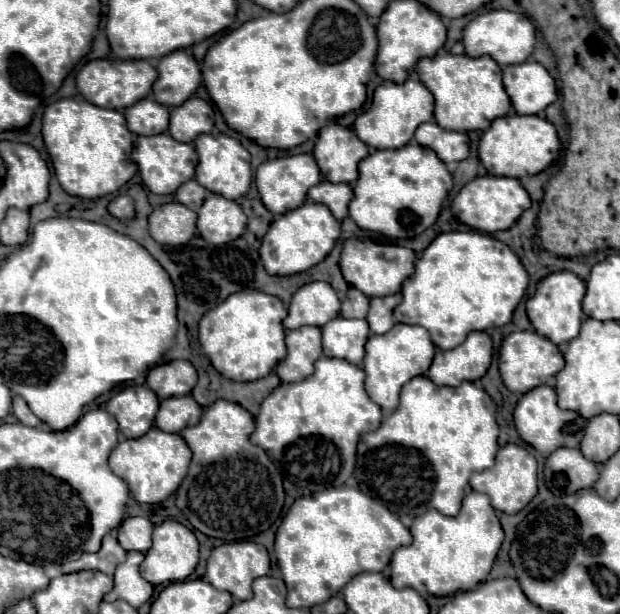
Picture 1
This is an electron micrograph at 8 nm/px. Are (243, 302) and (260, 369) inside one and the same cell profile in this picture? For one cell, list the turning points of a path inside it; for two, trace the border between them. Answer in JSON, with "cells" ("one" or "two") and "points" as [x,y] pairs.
{"cells":"one","points":[[263,342]]}

